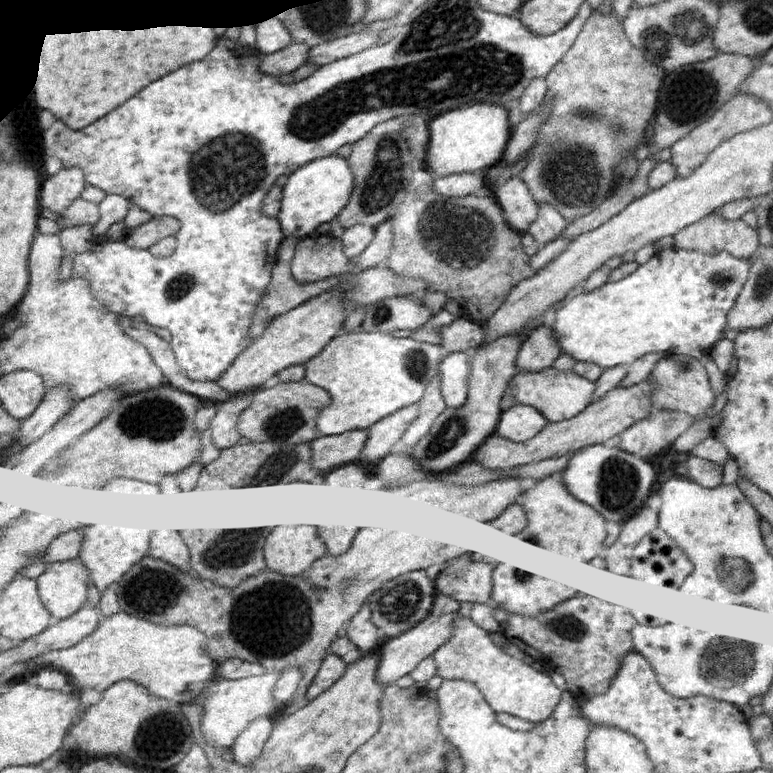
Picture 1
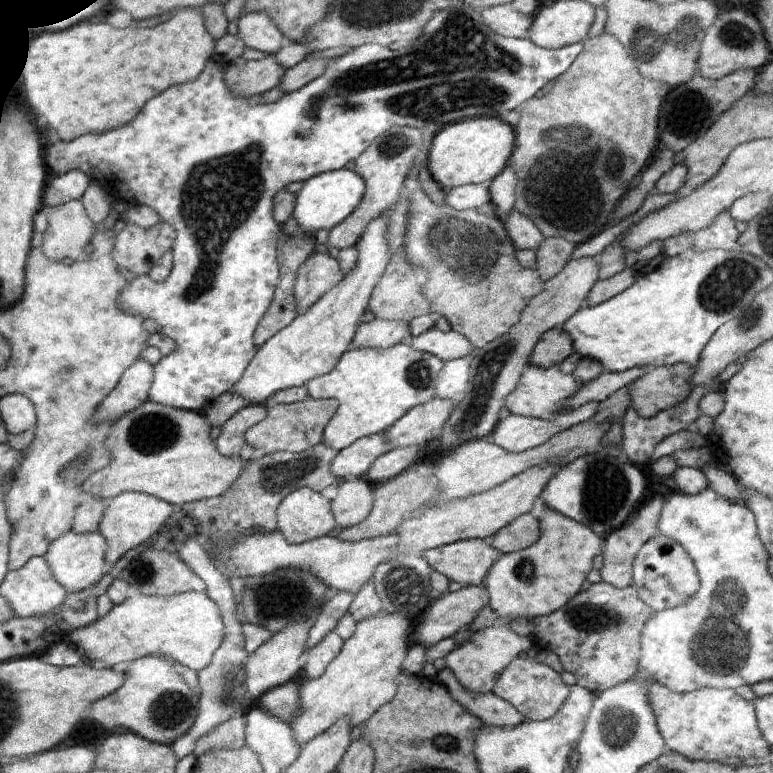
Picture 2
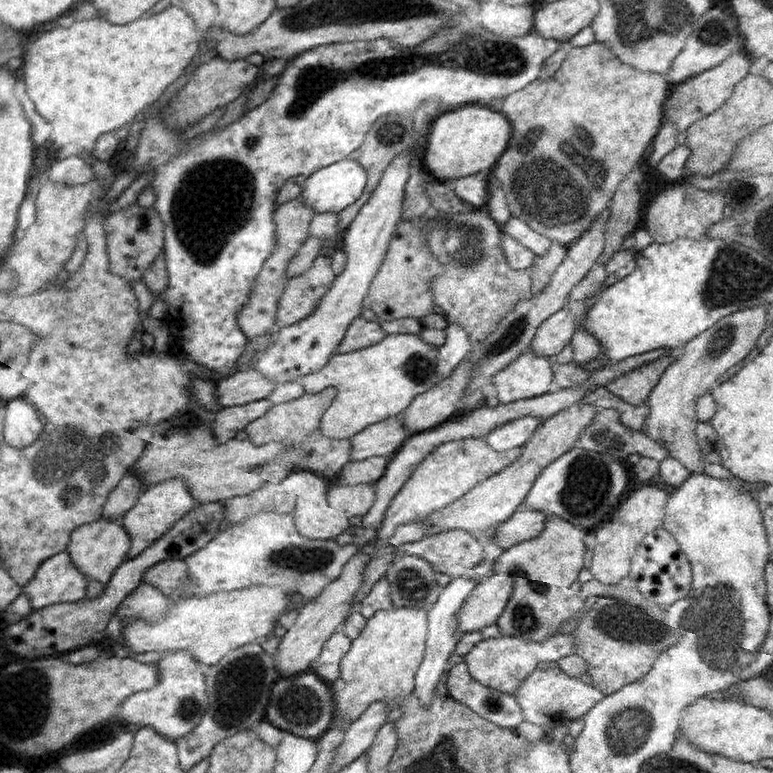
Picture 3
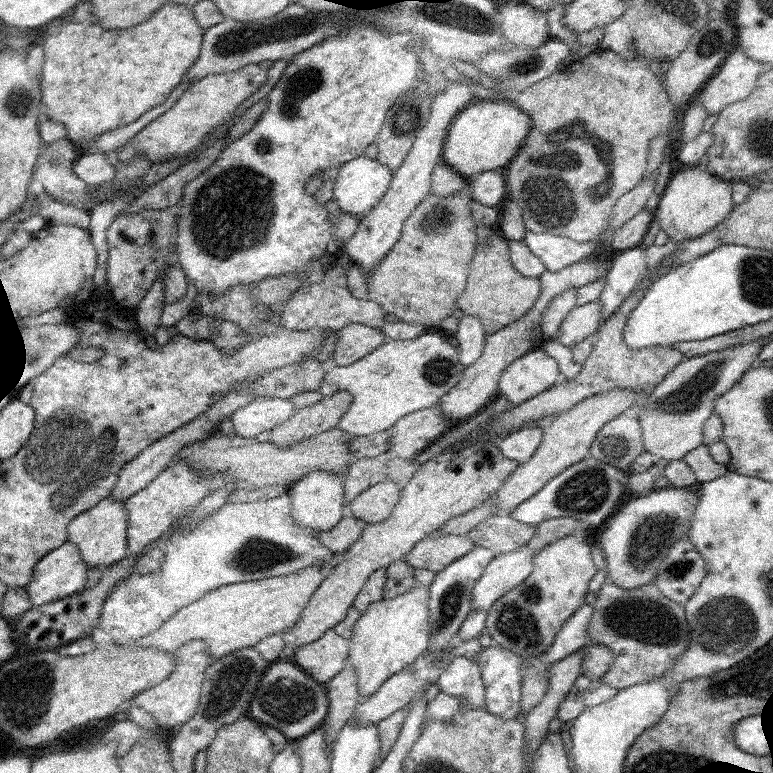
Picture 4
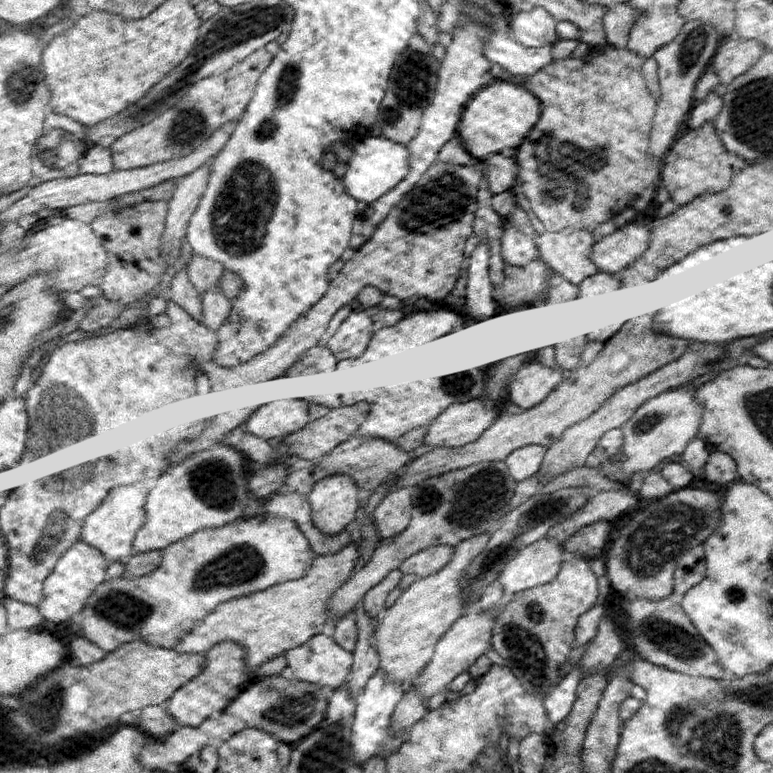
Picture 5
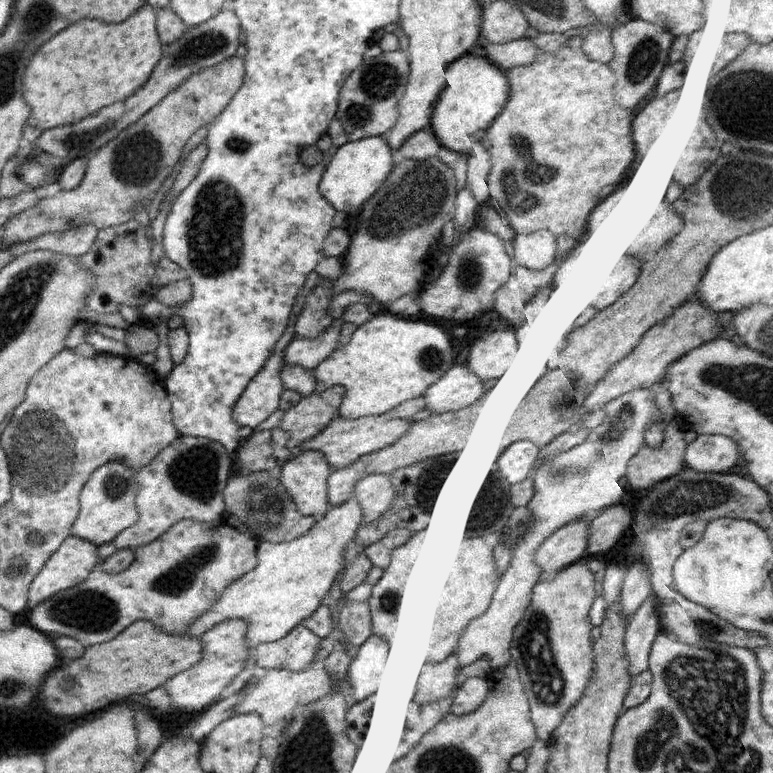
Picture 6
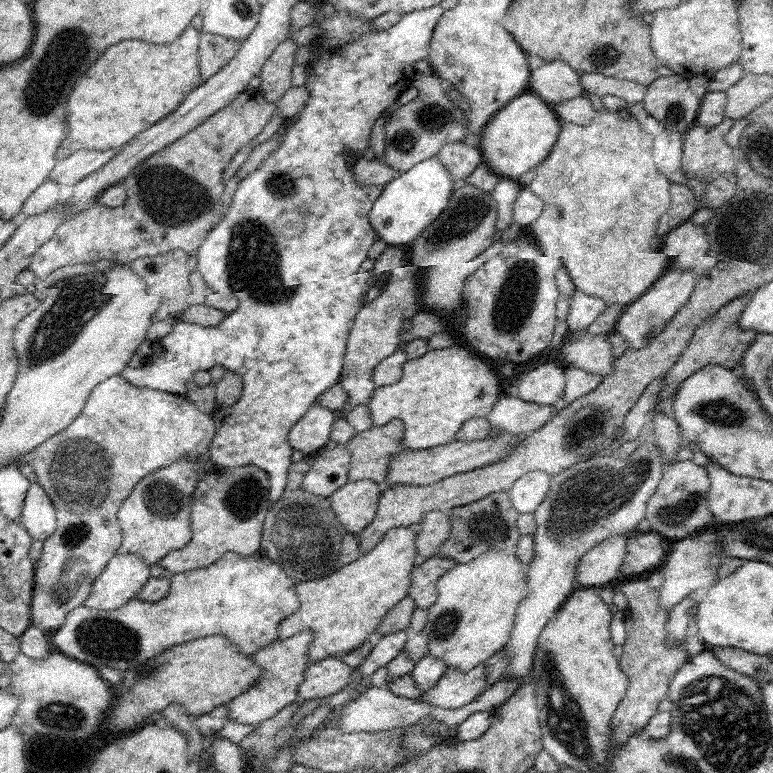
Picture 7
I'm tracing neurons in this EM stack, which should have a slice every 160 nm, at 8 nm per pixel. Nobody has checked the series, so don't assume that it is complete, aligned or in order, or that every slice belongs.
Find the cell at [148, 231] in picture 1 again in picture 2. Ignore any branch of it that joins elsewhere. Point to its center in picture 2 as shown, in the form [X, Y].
[138, 249]

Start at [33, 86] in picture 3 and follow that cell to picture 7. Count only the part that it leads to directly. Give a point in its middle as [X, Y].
[140, 84]

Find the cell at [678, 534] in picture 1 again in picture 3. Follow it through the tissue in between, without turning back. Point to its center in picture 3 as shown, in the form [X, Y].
[721, 624]

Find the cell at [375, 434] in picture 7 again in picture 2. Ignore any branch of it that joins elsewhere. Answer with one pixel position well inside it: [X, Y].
[288, 428]

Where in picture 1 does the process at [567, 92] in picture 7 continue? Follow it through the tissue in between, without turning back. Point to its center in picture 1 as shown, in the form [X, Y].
[501, 0]

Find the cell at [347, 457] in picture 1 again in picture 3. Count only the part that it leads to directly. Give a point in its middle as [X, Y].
[383, 440]

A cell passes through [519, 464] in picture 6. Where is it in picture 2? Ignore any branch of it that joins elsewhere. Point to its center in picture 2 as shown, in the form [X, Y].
[517, 433]

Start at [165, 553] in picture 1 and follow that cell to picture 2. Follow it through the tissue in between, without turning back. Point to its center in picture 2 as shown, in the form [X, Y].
[223, 690]

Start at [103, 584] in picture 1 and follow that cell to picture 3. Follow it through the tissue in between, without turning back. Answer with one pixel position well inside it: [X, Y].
[162, 505]

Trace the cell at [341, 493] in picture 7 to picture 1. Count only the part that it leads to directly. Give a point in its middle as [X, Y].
[293, 545]

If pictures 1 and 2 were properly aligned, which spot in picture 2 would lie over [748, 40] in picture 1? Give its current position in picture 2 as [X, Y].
[744, 59]

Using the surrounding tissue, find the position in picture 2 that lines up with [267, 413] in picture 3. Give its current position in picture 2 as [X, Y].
[277, 416]

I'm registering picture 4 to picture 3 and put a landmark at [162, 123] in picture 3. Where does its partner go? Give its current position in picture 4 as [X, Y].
[172, 126]

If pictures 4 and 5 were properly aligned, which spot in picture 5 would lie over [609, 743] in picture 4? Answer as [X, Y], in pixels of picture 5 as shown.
[612, 754]

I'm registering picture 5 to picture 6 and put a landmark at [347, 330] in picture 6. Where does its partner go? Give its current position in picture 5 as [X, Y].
[376, 320]

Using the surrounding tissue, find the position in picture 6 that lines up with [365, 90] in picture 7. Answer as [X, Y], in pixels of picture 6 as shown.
[323, 53]

